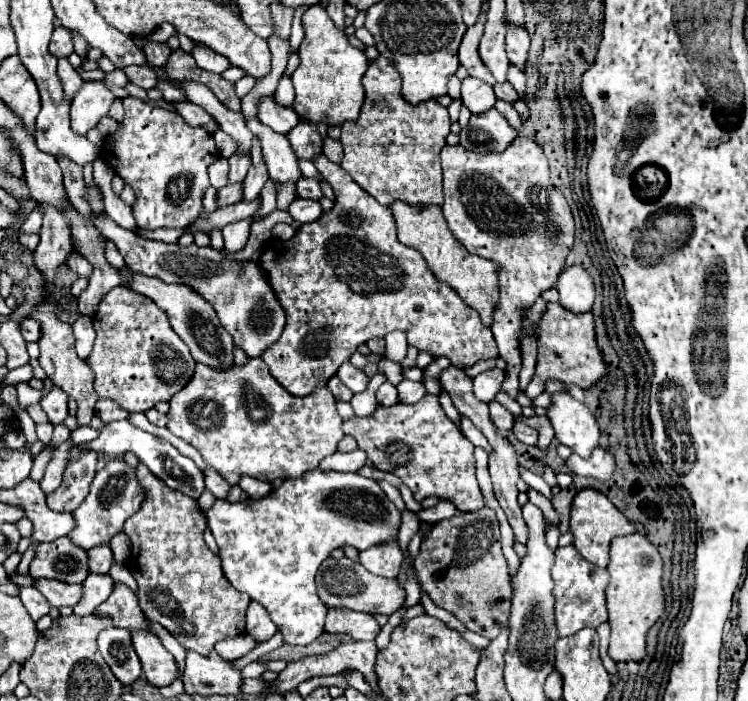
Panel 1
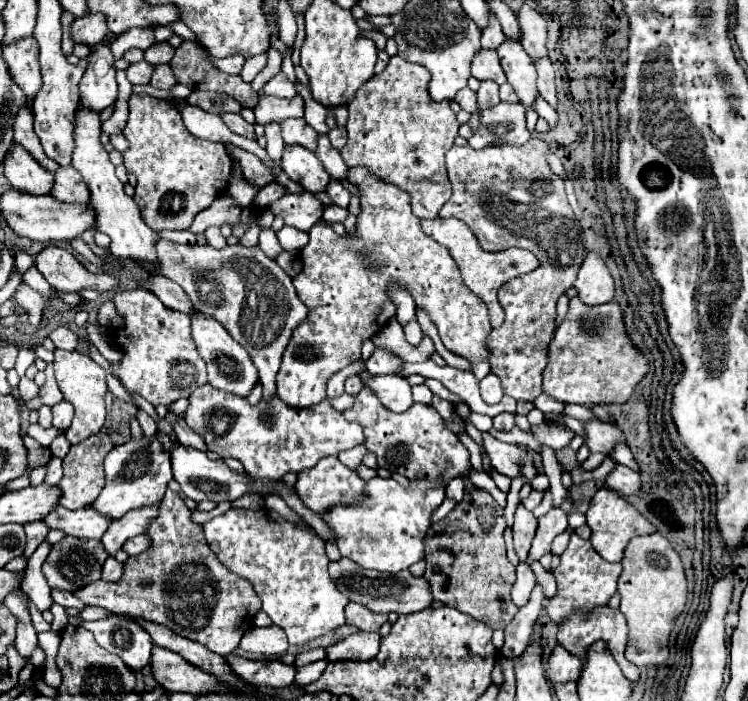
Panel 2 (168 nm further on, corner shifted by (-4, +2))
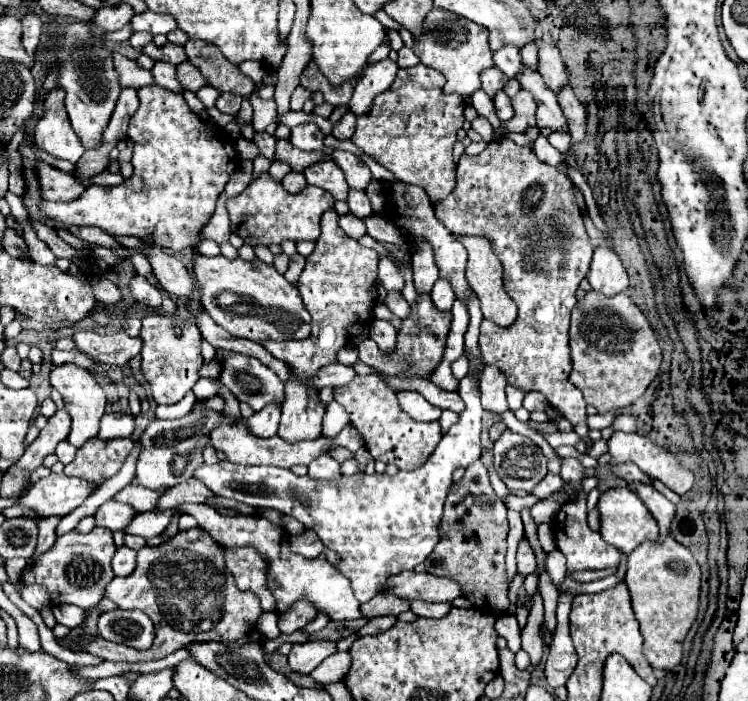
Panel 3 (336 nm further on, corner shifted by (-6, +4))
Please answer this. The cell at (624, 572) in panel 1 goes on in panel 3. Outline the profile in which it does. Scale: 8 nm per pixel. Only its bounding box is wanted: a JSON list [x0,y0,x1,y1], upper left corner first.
[626,535,700,671]

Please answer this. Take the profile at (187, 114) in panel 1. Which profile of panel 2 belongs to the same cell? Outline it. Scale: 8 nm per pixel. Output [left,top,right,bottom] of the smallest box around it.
[220,113,256,139]

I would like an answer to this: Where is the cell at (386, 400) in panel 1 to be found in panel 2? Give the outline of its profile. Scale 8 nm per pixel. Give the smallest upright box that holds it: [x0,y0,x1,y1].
[360,371,414,413]

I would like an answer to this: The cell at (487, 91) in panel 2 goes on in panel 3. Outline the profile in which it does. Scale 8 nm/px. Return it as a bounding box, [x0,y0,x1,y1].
[492,91,514,121]

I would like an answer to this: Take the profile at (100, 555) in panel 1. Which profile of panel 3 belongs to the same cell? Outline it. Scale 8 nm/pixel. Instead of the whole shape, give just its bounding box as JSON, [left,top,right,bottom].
[152,479,212,511]

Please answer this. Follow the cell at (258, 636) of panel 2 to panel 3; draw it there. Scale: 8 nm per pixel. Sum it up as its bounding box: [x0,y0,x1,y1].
[278,599,316,635]

